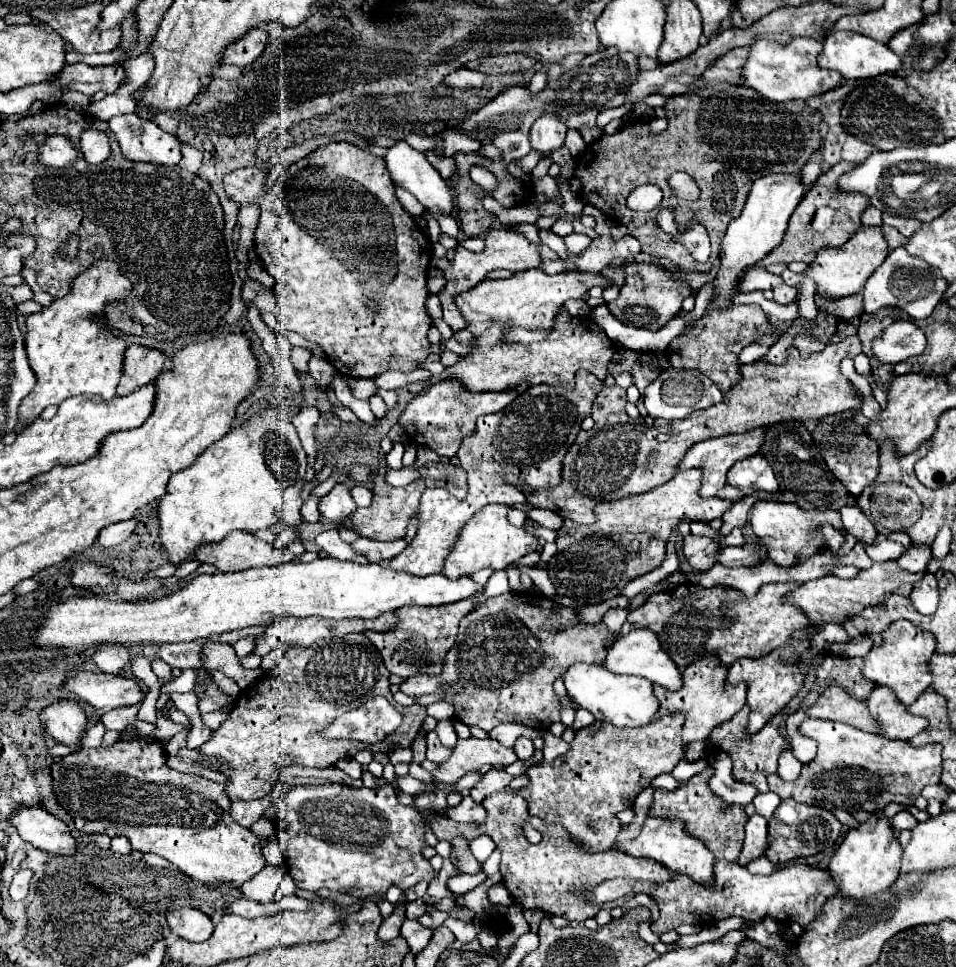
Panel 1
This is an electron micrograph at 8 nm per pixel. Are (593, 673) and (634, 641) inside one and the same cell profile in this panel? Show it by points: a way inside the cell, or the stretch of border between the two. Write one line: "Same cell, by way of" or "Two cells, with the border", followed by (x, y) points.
Two cells, with the border (603, 664), (611, 672), (615, 672), (615, 674), (630, 674), (635, 676), (642, 676), (643, 678), (647, 678), (647, 680), (650, 680), (654, 685)

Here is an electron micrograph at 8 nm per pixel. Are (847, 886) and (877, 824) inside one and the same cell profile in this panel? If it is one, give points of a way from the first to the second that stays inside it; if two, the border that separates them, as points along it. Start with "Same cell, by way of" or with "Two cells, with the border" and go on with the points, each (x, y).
Same cell, by way of (873, 857)

